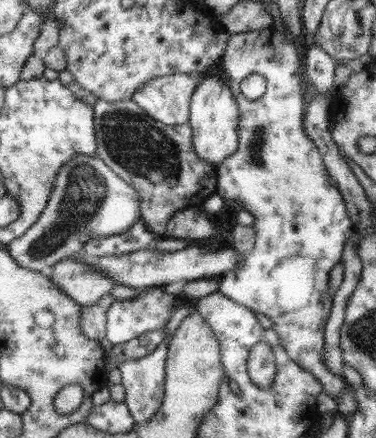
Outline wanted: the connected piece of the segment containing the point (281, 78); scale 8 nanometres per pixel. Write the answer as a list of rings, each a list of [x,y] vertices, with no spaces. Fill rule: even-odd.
[[[271,24],[260,30],[229,35],[221,70],[239,107],[239,146],[233,154],[222,160],[216,168],[216,193],[224,199],[236,200],[254,216],[255,248],[243,258],[235,271],[221,277],[219,292],[233,302],[255,309],[273,321],[272,329],[278,334],[281,346],[299,368],[311,372],[322,384],[323,393],[334,399],[345,388],[350,388],[344,377],[329,371],[325,365],[324,326],[333,297],[329,293],[329,272],[342,261],[345,244],[357,234],[349,218],[342,194],[329,183],[328,170],[316,144],[304,131],[305,102],[303,102],[303,64],[295,49],[292,34],[283,34]],[[251,74],[261,74],[267,79],[267,90],[257,100],[243,96],[239,85]]]

